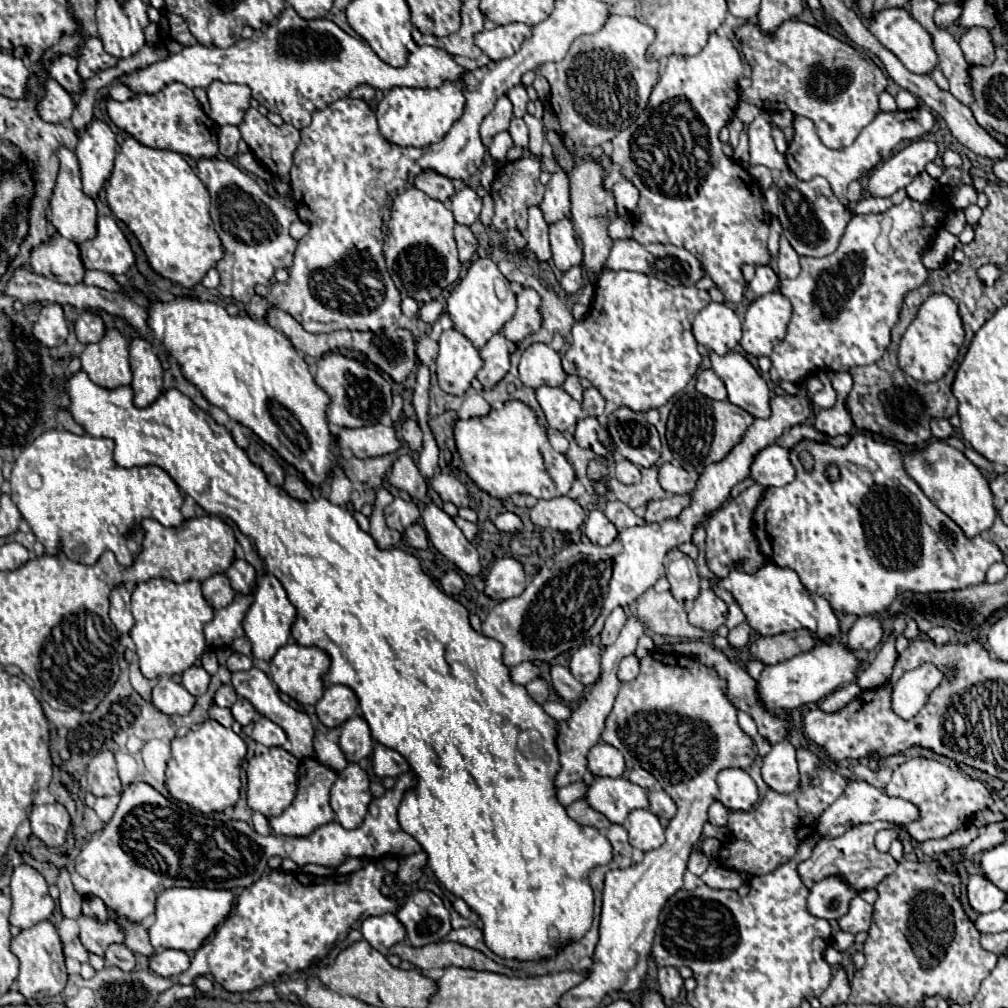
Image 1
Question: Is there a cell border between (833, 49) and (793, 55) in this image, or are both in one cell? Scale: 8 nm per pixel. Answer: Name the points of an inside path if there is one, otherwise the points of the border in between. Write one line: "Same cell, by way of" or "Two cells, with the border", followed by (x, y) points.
Same cell, by way of (803, 42)

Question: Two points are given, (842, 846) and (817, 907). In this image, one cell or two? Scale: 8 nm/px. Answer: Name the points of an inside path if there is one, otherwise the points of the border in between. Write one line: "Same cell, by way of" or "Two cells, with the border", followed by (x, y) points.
Two cells, with the border (809, 889), (812, 889), (814, 884), (826, 878), (838, 877), (854, 888), (857, 893)

